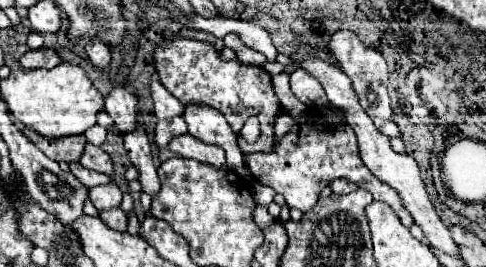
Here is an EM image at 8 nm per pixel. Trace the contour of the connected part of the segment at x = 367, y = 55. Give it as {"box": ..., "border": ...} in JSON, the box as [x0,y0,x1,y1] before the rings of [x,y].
{"box":[328,30,392,120],"border":[[[338,30],[336,34],[332,34],[332,38],[328,42],[328,52],[334,56],[336,64],[342,68],[342,72],[346,76],[350,76],[354,88],[358,90],[358,98],[360,98],[362,108],[366,110],[366,114],[372,116],[372,118],[390,120],[392,118],[392,108],[390,108],[390,98],[388,98],[388,92],[386,92],[388,68],[386,68],[386,60],[382,58],[382,54],[374,48],[364,46],[358,40],[358,36],[350,30]]]}

